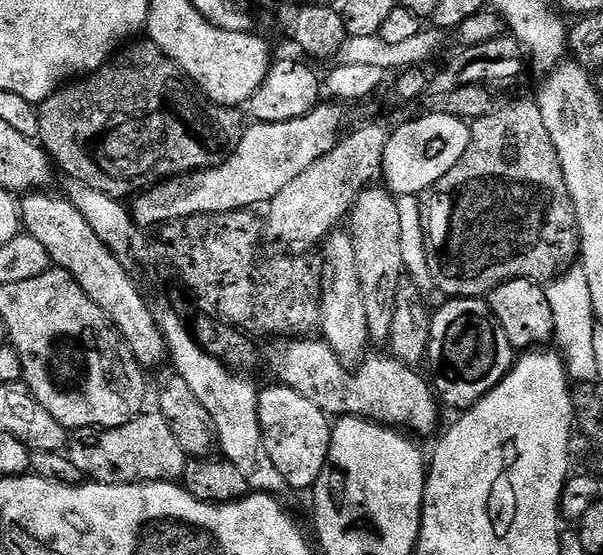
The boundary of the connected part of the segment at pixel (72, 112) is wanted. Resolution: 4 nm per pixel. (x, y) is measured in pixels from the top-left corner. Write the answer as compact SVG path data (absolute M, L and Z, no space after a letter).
M147 39L140 40L137 40L135 43L125 44L113 56L112 60L106 62L98 71L59 86L56 92L52 93L44 101L41 101L38 106L40 115L38 119L38 127L40 128L38 140L43 145L48 156L52 158L55 168L59 172L61 169L65 173L63 175L65 178L86 183L90 187L94 187L98 191L102 191L106 195L117 199L131 198L133 195L139 194L141 191L157 184L158 179L179 177L181 173L195 173L202 169L210 169L214 165L221 165L238 147L240 140L244 138L244 130L246 128L246 121L240 118L241 110L239 108L230 105L219 105L209 101L196 88L196 84L154 42Z

